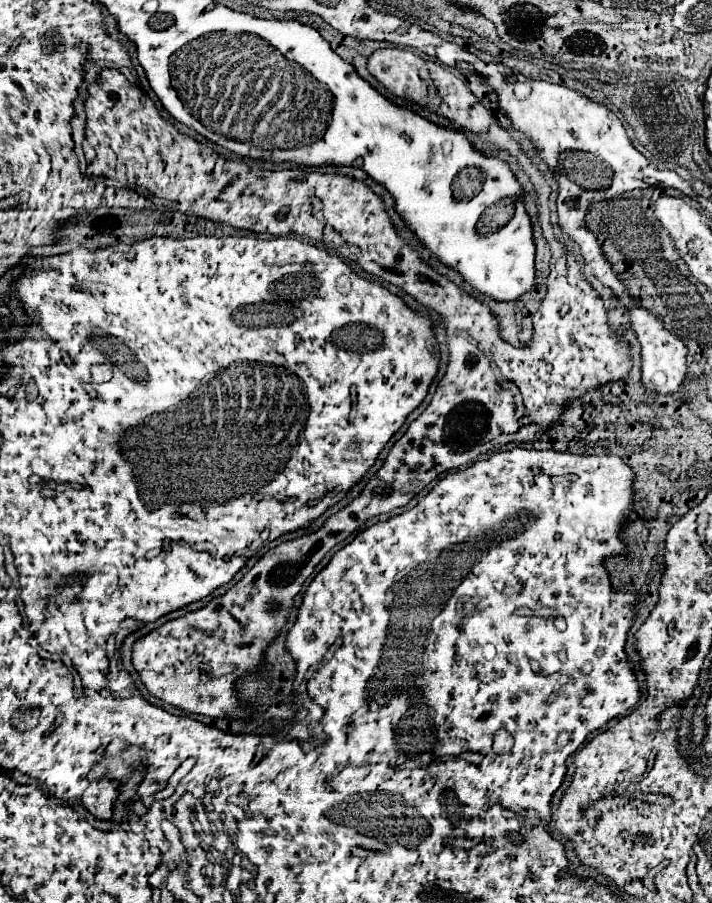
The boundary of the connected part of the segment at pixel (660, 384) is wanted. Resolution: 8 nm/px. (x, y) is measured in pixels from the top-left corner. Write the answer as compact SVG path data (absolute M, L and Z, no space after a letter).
M630 303L626 309L630 313L628 327L636 333L642 347L642 385L654 393L674 393L682 385L686 373L686 345L670 331L666 331L658 317L654 317L652 313L642 313L642 309L634 303Z

